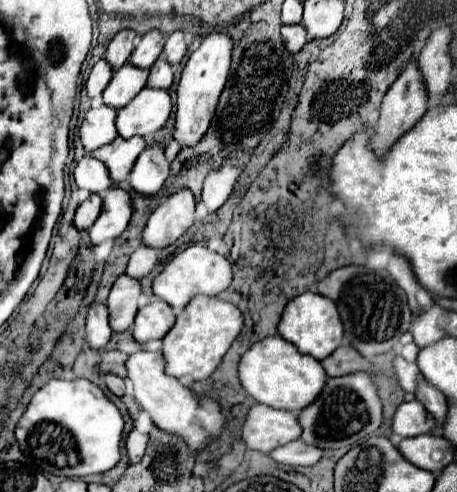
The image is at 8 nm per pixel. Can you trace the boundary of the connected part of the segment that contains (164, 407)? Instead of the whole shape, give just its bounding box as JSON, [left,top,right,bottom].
[127,351,225,451]

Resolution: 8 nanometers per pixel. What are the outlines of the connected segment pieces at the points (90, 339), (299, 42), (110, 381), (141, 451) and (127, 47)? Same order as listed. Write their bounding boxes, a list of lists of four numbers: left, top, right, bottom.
[[87,303,111,351],[281,23,307,53],[105,375,125,397],[127,429,149,463],[105,29,135,71]]

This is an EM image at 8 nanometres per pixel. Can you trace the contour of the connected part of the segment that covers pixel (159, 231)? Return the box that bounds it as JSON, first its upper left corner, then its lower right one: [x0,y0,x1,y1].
[143,189,195,251]

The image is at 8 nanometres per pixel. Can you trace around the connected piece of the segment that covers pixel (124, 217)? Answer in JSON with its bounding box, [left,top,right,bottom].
[89,185,133,245]

